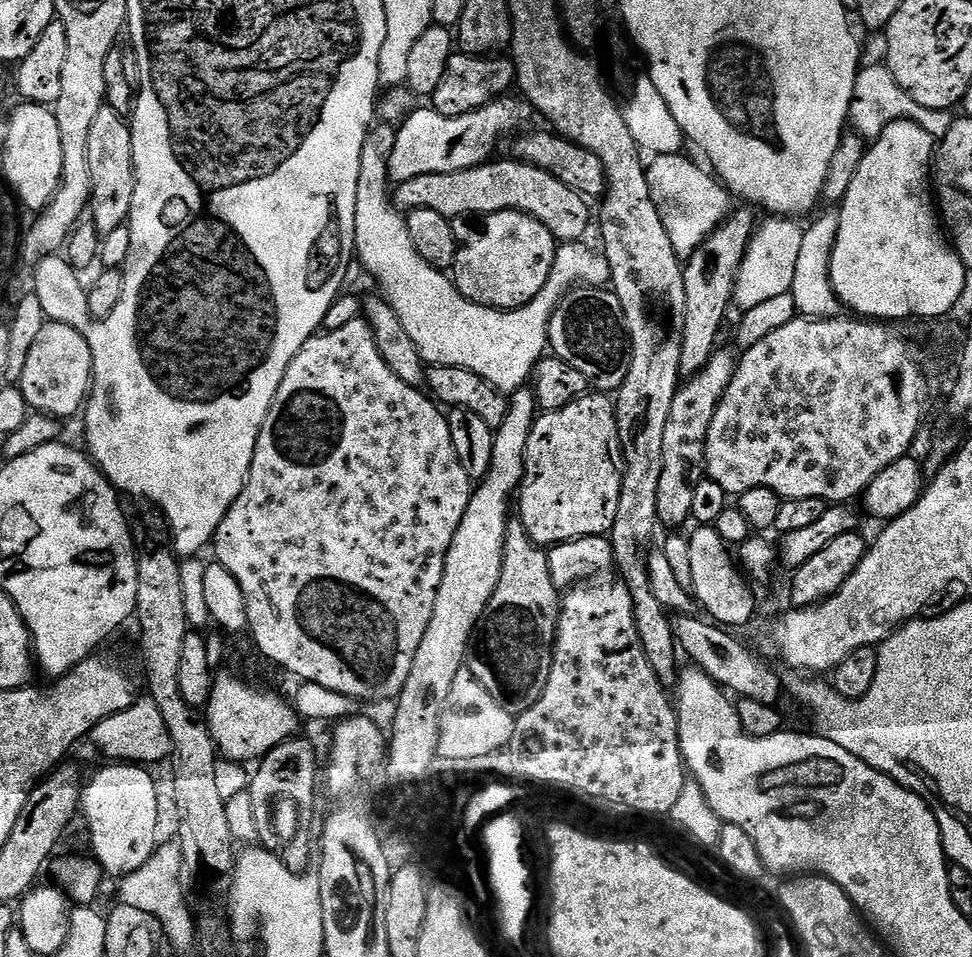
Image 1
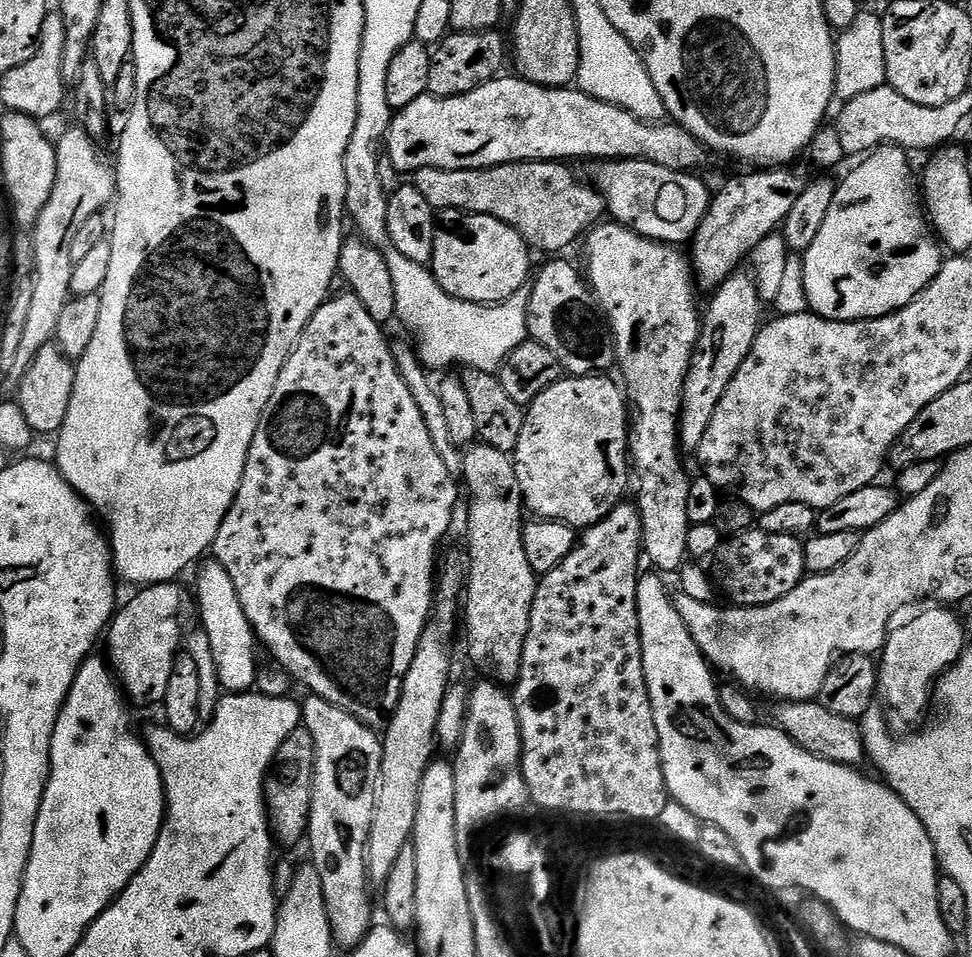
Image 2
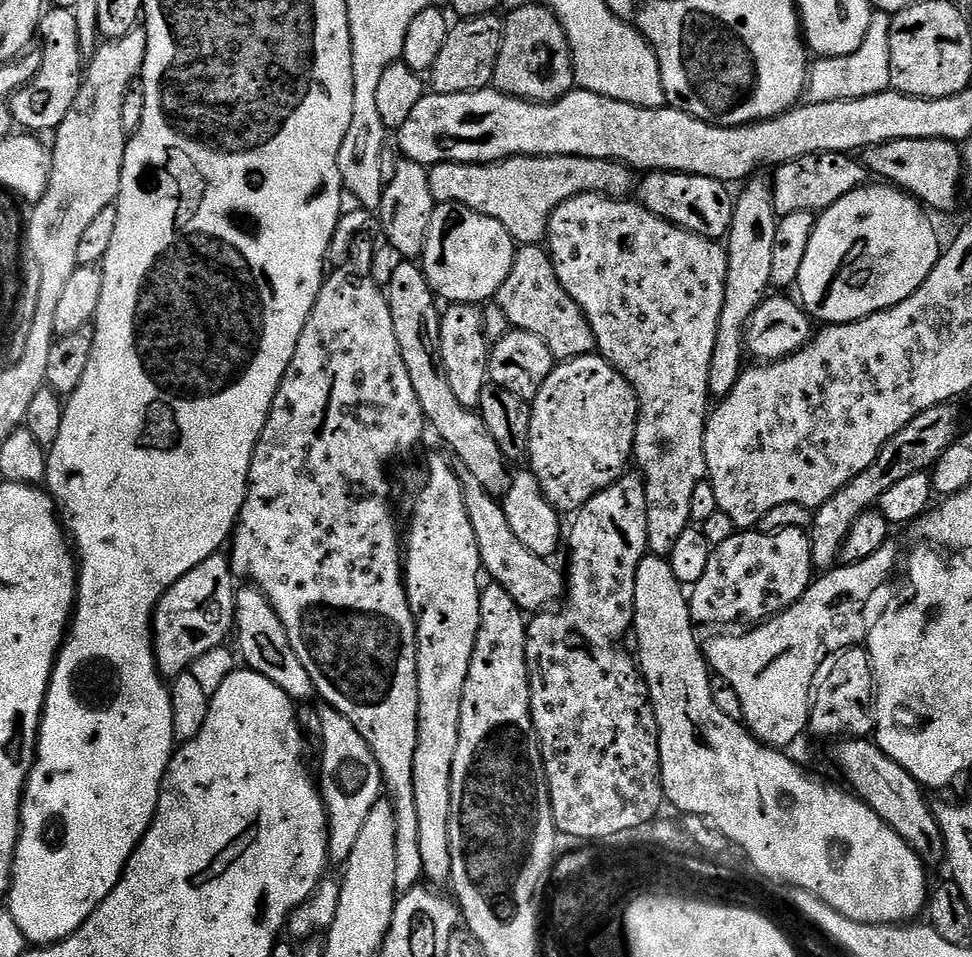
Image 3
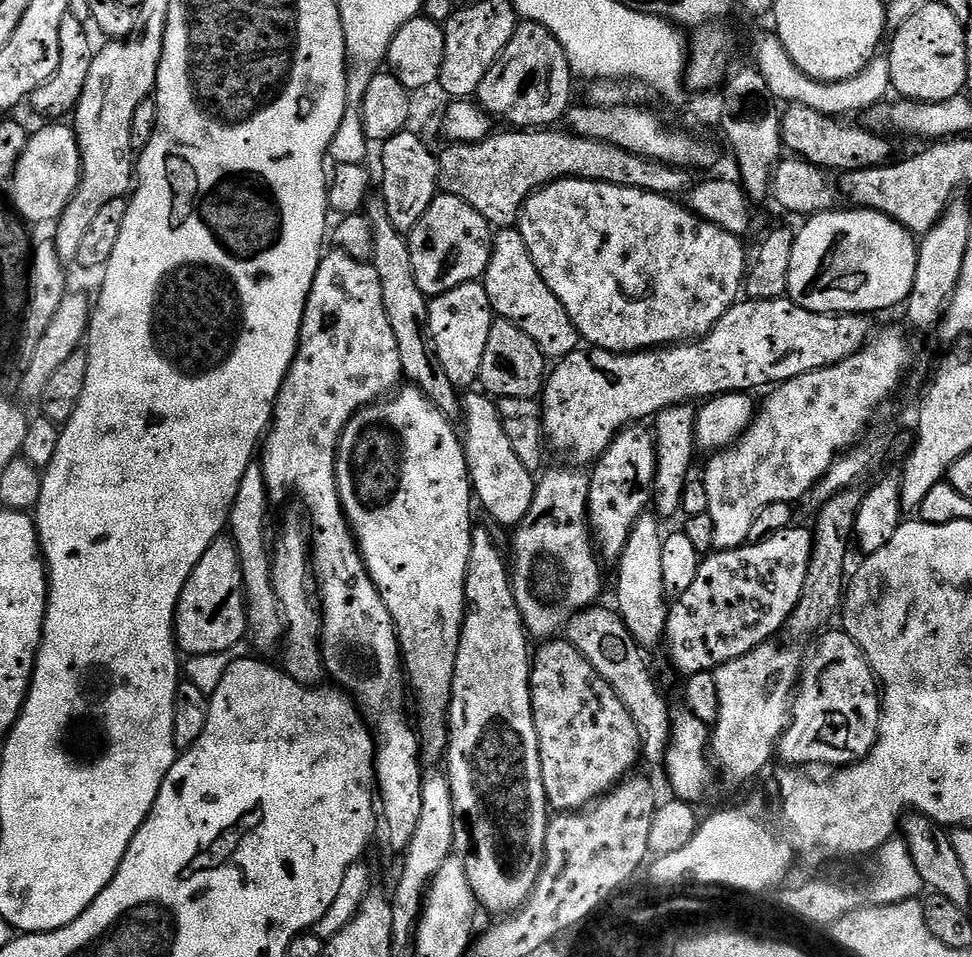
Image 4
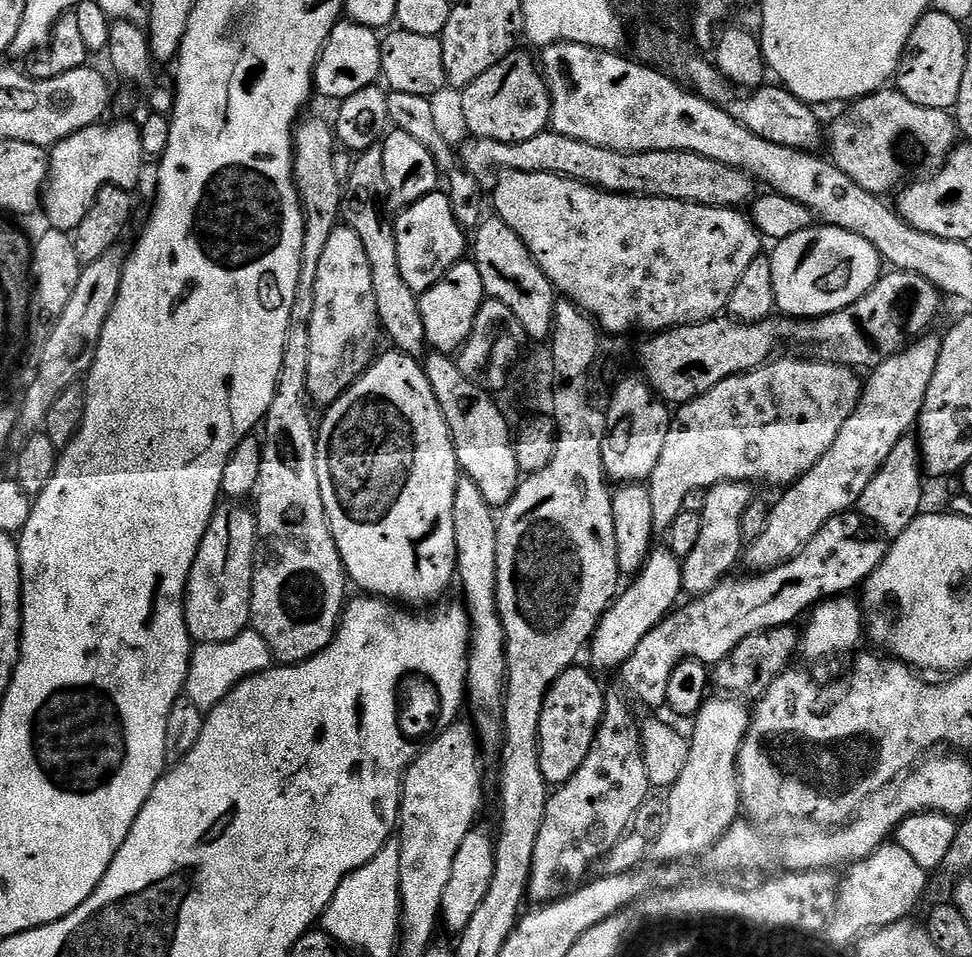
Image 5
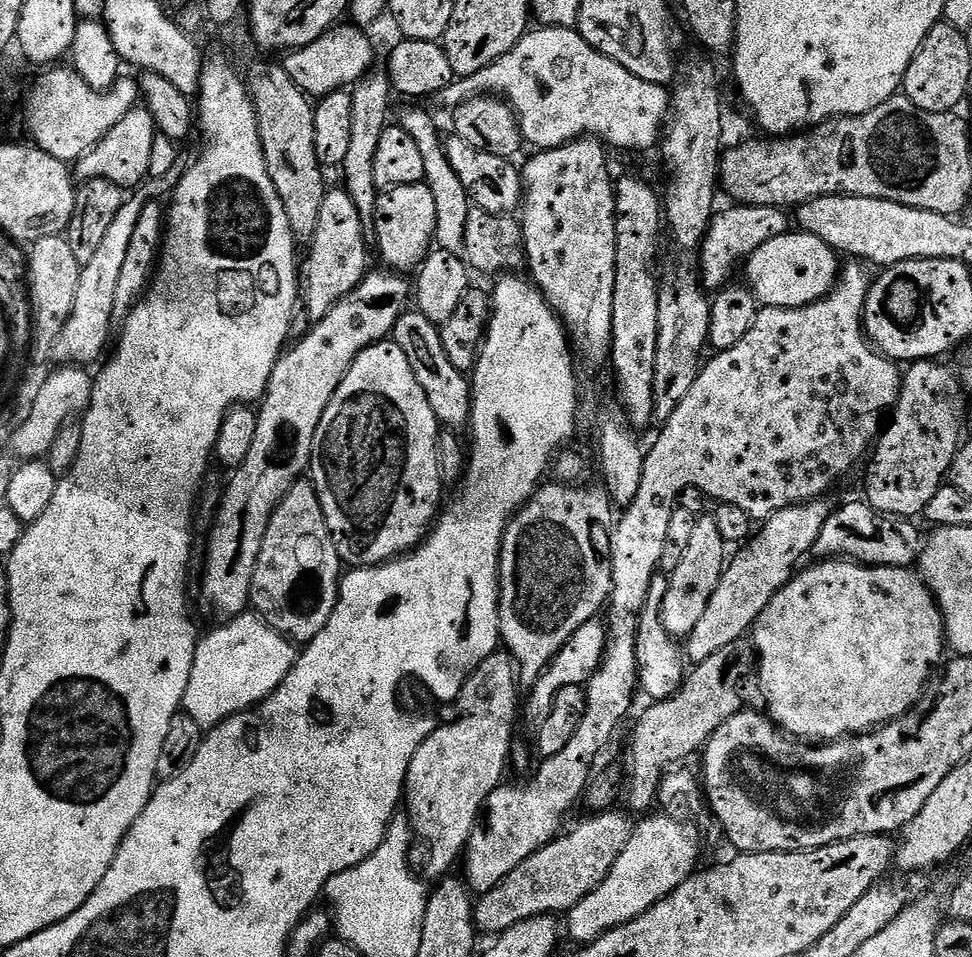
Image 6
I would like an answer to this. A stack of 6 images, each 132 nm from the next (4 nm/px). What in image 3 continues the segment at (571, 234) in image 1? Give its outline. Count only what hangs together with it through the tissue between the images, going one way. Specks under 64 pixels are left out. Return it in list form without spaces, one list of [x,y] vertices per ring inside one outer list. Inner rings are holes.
[[[510,156],[492,164],[442,162],[428,168],[428,177],[437,204],[461,204],[502,222],[520,246],[543,245],[554,210],[570,198],[596,192],[611,200],[627,200],[638,188],[637,173],[627,164],[581,156]]]

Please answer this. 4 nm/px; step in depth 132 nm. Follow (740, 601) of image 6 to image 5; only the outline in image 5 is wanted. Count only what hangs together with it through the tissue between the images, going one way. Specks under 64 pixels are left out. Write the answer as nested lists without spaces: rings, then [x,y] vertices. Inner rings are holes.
[[[925,334],[913,339],[901,352],[894,353],[890,358],[886,358],[886,362],[871,369],[869,376],[872,377],[863,385],[858,406],[852,411],[850,418],[846,418],[846,422],[842,424],[838,438],[834,438],[834,446],[830,446],[830,450],[822,454],[822,458],[807,474],[781,491],[784,493],[781,494],[780,501],[771,505],[770,523],[766,526],[762,538],[747,545],[742,560],[745,565],[748,563],[752,567],[753,573],[769,572],[771,568],[792,560],[809,544],[814,534],[818,534],[818,530],[822,530],[822,526],[830,522],[830,518],[855,509],[859,505],[866,486],[870,486],[874,474],[882,470],[882,462],[886,462],[894,446],[898,446],[898,442],[902,442],[902,438],[917,427],[920,411],[926,402],[926,390],[930,390],[930,378],[934,378],[934,366],[938,366],[940,342],[939,335]]]

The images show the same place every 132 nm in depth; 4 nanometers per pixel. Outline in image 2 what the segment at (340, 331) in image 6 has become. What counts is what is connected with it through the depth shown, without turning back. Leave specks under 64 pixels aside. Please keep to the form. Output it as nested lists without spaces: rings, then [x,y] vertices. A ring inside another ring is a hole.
[[[180,582],[149,584],[137,592],[140,592],[137,596],[119,605],[107,629],[107,659],[129,701],[160,706],[166,698],[166,686],[170,683],[176,657],[182,652],[180,643],[186,640],[183,624],[194,616],[194,596]]]

